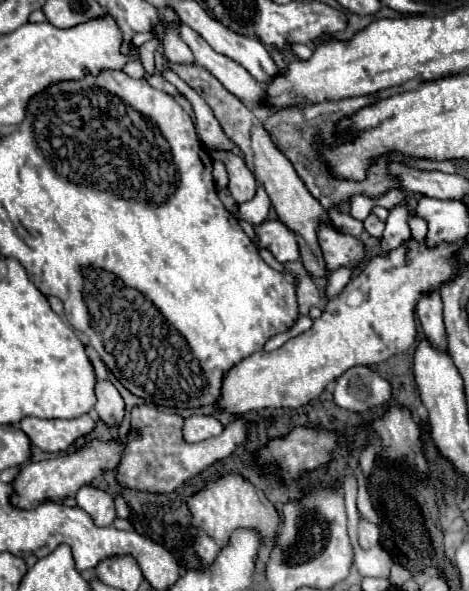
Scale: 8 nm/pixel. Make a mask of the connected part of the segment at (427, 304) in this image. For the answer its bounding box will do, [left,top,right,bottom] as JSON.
[415,290,445,350]

